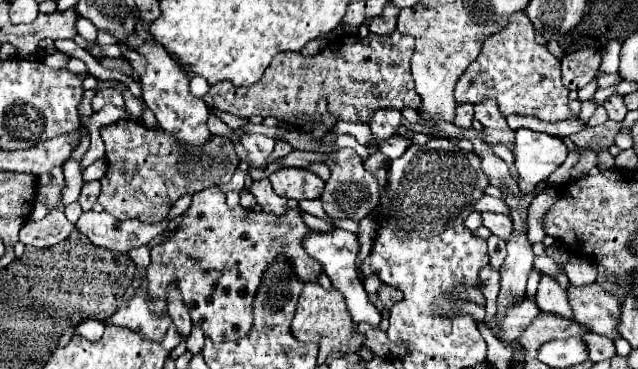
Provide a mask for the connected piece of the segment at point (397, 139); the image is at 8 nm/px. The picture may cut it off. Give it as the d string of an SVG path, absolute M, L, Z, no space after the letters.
M391 136L391 138L383 140L383 142L379 142L379 152L383 152L385 156L389 156L393 160L393 158L399 158L409 148L409 144L411 142L407 138L403 138L403 136Z

